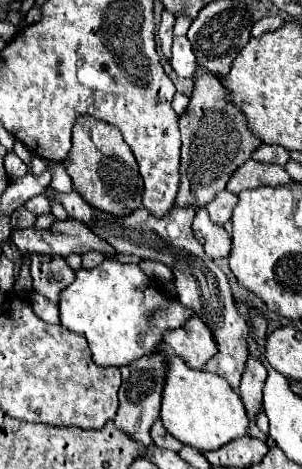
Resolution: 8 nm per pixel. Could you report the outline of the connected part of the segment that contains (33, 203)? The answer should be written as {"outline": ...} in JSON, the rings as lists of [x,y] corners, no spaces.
{"outline":[[[37,195],[37,197],[29,199],[29,201],[25,203],[25,207],[27,207],[31,213],[35,213],[35,215],[47,215],[47,213],[51,213],[49,199],[47,199],[45,195]]]}

